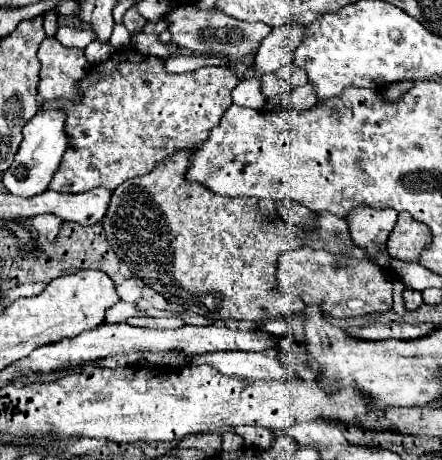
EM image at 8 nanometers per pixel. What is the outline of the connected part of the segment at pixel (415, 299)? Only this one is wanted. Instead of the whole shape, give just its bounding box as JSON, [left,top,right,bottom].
[403,289,424,311]

